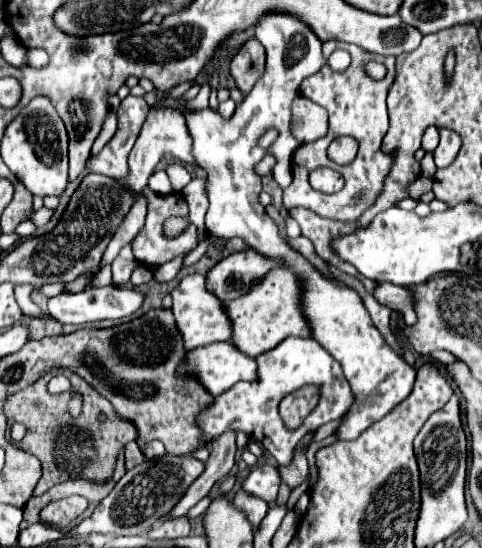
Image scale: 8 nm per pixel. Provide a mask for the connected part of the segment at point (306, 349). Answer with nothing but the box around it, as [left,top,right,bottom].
[197,338,353,464]

